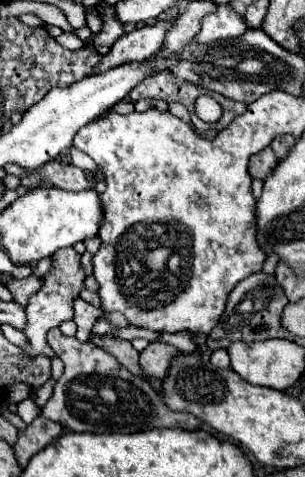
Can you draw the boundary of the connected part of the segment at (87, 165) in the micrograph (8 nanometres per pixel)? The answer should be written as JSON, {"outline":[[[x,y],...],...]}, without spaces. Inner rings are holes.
{"outline":[[[72,147],[72,163],[76,165],[76,167],[80,167],[82,171],[86,171],[86,173],[92,173],[92,177],[90,177],[90,181],[96,181],[96,163],[86,155],[86,153],[82,153],[82,151],[76,151],[74,147]]]}

